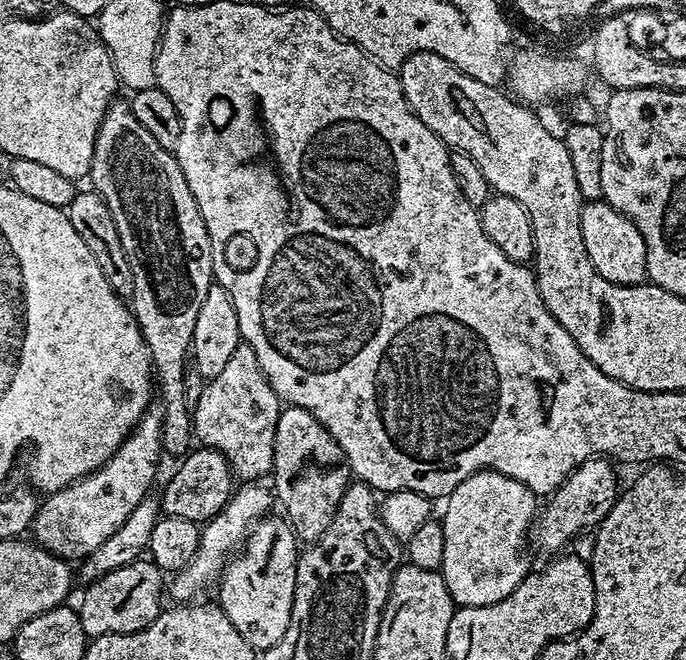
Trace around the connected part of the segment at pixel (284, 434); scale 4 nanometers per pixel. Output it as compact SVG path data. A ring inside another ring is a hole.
M288 406L281 411L274 434L270 480L276 483L275 499L279 507L280 504L284 507L283 515L291 524L297 541L313 544L326 534L326 526L330 526L334 514L338 514L338 506L350 483L348 459L344 457L342 446L334 442L326 426L322 426L310 410Z

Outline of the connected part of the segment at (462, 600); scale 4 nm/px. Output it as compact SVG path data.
M475 472L446 497L442 523L446 534L446 547L442 553L442 566L438 570L444 576L452 595L453 605L462 608L490 606L502 602L524 580L530 571L524 557L524 539L529 539L534 517L538 512L538 497L522 482L501 472Z

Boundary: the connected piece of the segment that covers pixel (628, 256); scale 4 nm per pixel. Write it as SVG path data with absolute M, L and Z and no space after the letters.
M595 198L583 205L580 210L582 222L582 242L586 242L586 254L590 254L590 262L594 262L594 270L606 278L606 282L614 282L622 286L634 286L643 284L648 280L648 267L646 266L646 242L626 218L624 212L620 212L614 206L610 206L607 200Z

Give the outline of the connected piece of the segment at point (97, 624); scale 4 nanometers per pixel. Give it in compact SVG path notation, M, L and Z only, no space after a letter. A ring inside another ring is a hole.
M141 558L135 560L132 564L127 564L110 574L106 574L102 578L98 578L92 584L87 585L83 591L84 597L81 598L80 604L78 603L78 611L82 630L88 637L95 638L106 634L130 634L150 626L150 622L154 622L154 618L160 616L162 611L160 595L163 592L165 595L166 592L166 576L165 573L160 571L157 564L152 563L151 559Z

